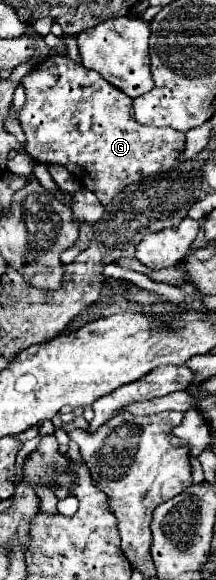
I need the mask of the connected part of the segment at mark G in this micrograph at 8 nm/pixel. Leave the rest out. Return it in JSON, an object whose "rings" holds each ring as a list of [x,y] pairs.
{"rings":[[[54,57],[54,61],[46,61],[46,65],[40,65],[34,73],[26,75],[22,79],[22,87],[26,91],[26,103],[24,107],[20,109],[20,125],[26,133],[26,151],[30,153],[30,157],[38,163],[58,163],[58,165],[64,165],[70,173],[74,173],[88,189],[92,189],[98,199],[102,201],[102,205],[108,205],[116,195],[120,195],[128,185],[134,185],[134,183],[142,183],[146,181],[148,177],[152,175],[158,175],[158,173],[166,173],[166,169],[172,169],[176,165],[176,157],[178,157],[178,151],[184,149],[184,141],[186,141],[186,135],[184,133],[178,133],[170,127],[164,127],[164,129],[158,129],[158,127],[142,127],[134,121],[134,113],[132,113],[132,99],[122,93],[120,89],[116,89],[114,85],[110,85],[106,79],[102,79],[98,73],[86,69],[84,65],[80,63],[74,63],[70,61],[68,57]]]}

